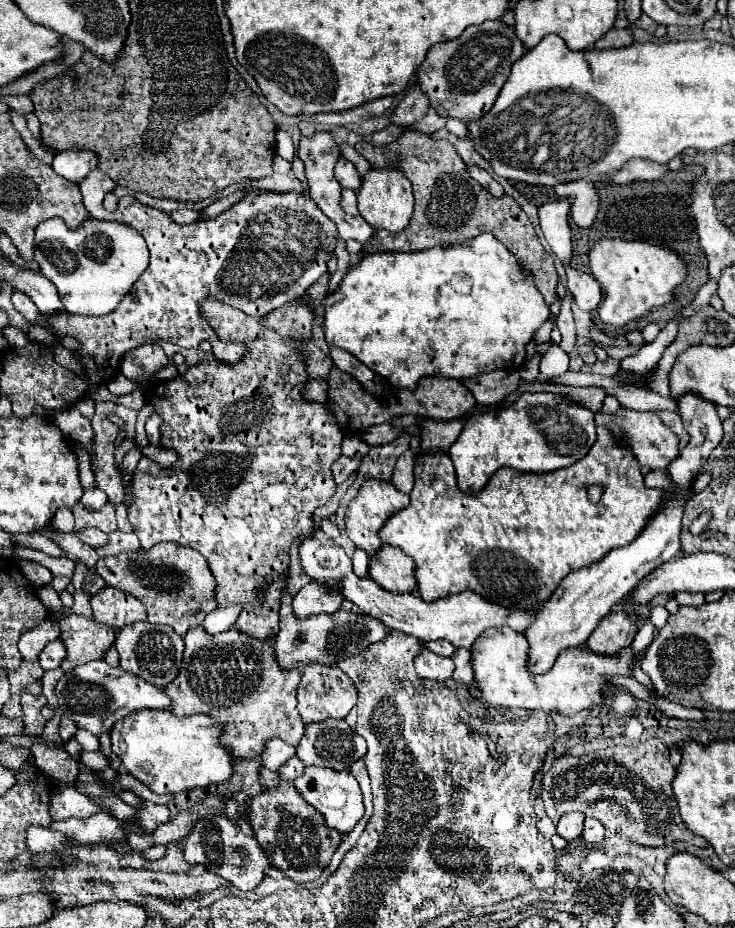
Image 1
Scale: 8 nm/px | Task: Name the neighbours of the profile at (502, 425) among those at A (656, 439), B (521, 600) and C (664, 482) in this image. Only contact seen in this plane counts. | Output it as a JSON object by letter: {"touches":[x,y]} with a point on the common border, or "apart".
{"A":{"touches":[594,420]},"B":{"touches":[514,468]},"C":"apart"}

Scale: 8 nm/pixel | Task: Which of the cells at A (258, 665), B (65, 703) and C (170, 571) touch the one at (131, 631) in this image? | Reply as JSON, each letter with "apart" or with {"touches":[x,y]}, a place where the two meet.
{"A":{"touches":[179,665]},"B":{"touches":[140,677]},"C":{"touches":[165,624]}}

